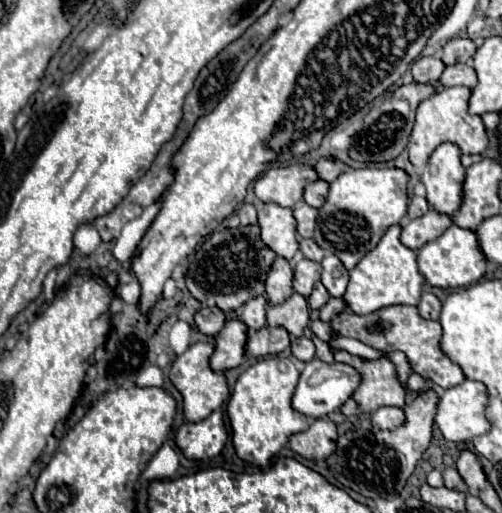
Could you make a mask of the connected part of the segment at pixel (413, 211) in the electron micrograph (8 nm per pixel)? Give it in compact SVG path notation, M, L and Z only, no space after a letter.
M410 197L410 203L408 203L408 217L414 219L414 217L420 217L428 211L428 205L426 205L426 199L424 197Z

